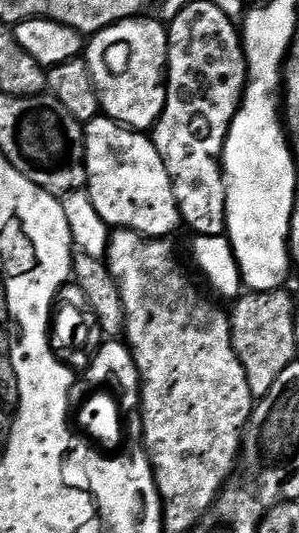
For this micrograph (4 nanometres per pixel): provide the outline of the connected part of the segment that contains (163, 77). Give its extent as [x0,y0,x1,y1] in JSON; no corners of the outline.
[84,16,169,130]

